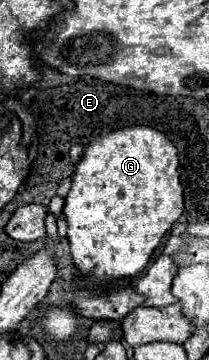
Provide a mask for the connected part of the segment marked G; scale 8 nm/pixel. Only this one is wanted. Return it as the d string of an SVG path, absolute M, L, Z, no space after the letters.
M129 126L115 132L99 134L85 148L81 160L75 164L73 186L65 198L63 216L67 220L67 238L71 244L71 258L85 276L89 286L109 284L113 278L137 276L145 270L153 250L161 244L165 232L183 214L183 186L179 182L179 158L171 140L151 126Z

